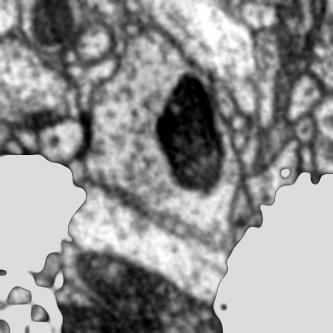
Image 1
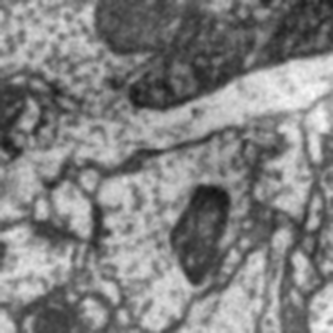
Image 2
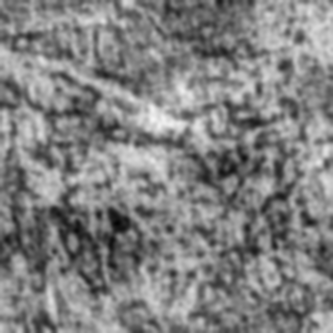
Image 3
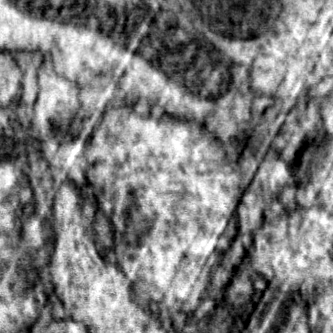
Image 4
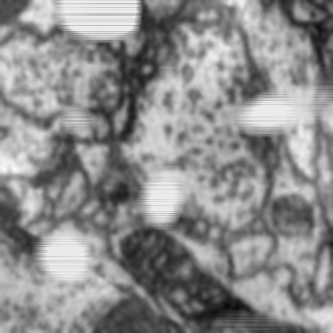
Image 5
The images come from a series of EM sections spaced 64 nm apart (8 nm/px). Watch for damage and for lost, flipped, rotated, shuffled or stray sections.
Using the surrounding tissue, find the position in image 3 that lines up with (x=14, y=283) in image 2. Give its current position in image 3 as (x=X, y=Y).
(x=303, y=283)

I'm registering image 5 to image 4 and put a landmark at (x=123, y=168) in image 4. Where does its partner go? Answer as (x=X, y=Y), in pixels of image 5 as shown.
(x=240, y=169)

